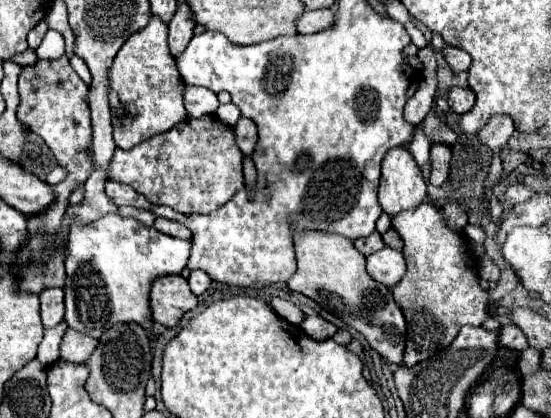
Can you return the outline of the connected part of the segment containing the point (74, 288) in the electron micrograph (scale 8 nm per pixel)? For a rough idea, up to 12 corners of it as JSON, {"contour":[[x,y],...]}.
{"contour":[[110,213],[70,229],[64,321],[152,333],[190,241]]}

